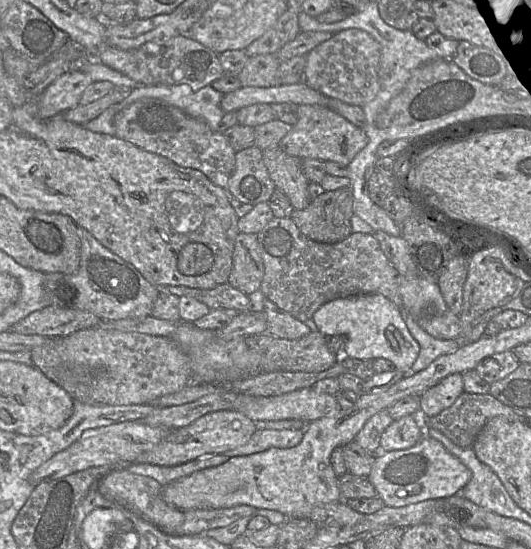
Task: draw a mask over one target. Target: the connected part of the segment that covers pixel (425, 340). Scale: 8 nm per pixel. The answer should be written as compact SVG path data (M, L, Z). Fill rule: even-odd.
M405 314L408 330L420 346L419 355L411 367L410 373L418 373L427 368L439 356L457 351L462 345L461 339L436 339L424 331L415 320Z

